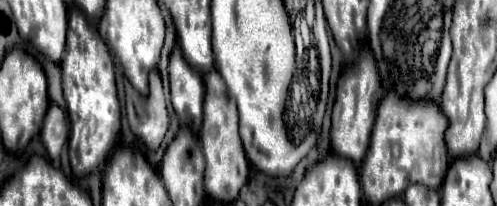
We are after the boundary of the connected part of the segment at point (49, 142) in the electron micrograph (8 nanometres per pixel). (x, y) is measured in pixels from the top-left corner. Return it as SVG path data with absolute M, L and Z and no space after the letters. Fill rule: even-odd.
M50 103L50 109L46 113L44 127L42 127L42 143L52 161L58 161L62 145L66 143L66 137L68 137L66 115L56 103Z

